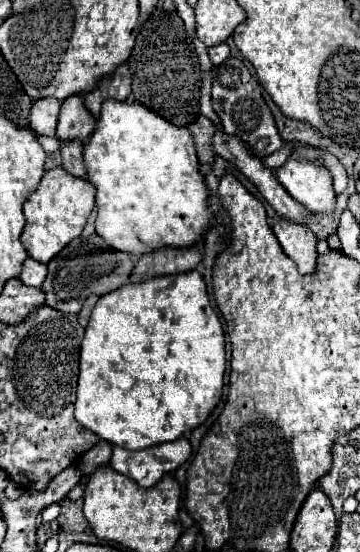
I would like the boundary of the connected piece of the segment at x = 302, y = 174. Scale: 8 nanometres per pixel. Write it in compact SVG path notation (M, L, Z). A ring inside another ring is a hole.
M289 157L285 165L275 169L275 175L287 193L307 211L321 215L333 213L335 191L331 173L325 165L301 157Z

